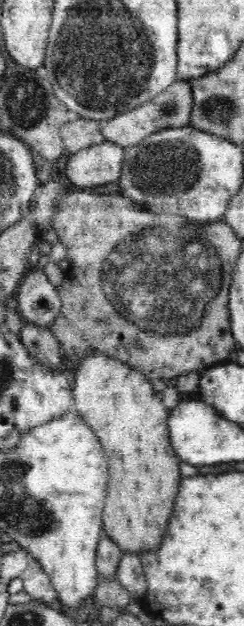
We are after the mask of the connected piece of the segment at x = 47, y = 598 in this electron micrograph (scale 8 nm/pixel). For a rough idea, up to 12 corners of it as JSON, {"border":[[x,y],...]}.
{"border":[[34,558],[20,580],[32,600],[55,605],[57,591]]}

